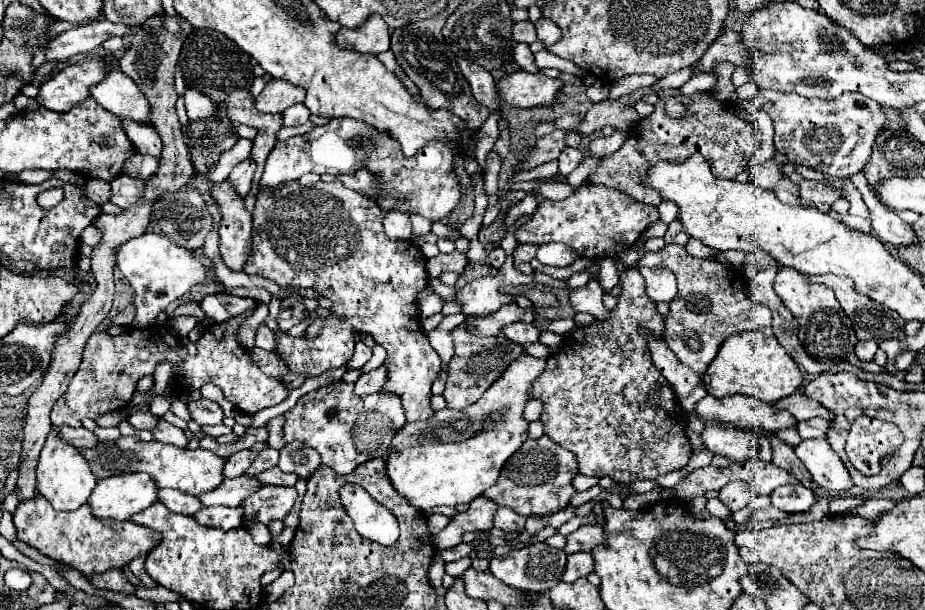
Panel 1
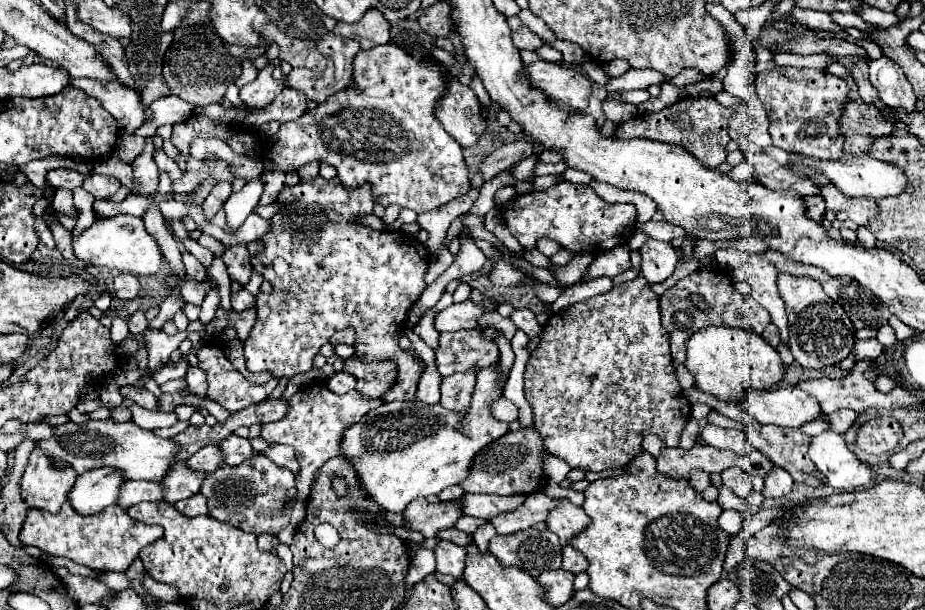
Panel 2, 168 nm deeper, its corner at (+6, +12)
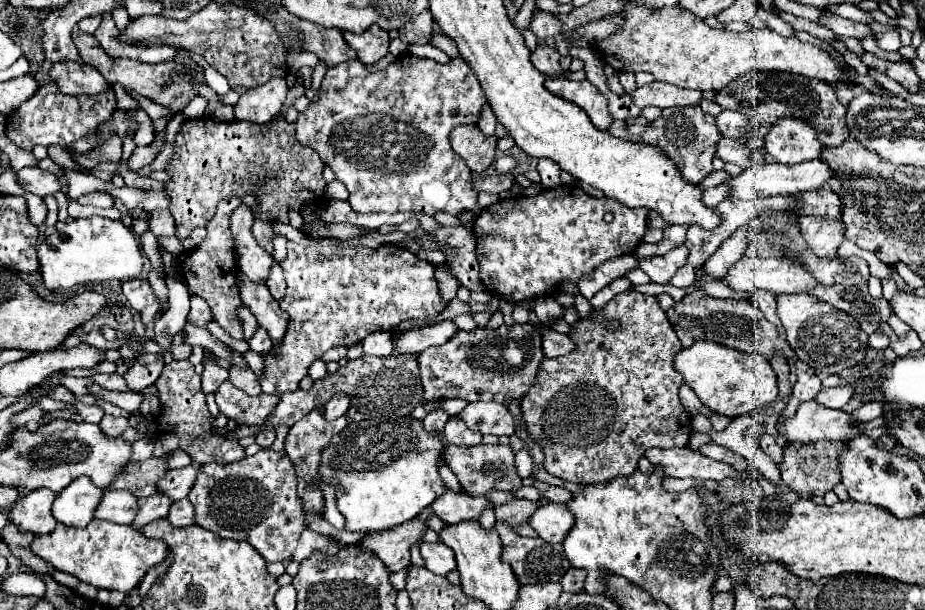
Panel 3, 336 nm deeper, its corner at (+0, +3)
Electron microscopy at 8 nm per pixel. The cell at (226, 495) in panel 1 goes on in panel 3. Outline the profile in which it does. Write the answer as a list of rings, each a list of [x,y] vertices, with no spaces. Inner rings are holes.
[[[154,494],[154,496],[148,496],[148,498],[140,498],[138,500],[138,514],[136,514],[136,518],[130,526],[134,530],[142,530],[142,526],[150,524],[152,520],[166,518],[170,504],[172,504],[170,498],[164,496],[164,494]]]

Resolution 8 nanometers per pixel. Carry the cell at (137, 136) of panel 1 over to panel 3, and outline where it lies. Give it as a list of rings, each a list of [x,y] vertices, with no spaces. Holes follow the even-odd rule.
[[[54,62],[48,70],[50,78],[64,94],[100,94],[110,84],[88,64],[82,62]]]

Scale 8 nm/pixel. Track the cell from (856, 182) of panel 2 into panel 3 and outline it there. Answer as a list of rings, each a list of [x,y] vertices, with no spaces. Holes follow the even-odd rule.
[[[810,160],[810,162],[792,164],[792,166],[772,162],[772,164],[764,164],[764,166],[756,166],[756,168],[746,168],[746,170],[742,170],[742,174],[728,178],[726,184],[730,186],[730,196],[732,198],[750,200],[750,198],[756,198],[756,196],[758,198],[790,196],[790,194],[800,194],[800,192],[806,192],[806,190],[816,190],[822,184],[826,184],[832,176],[834,176],[834,172],[822,160]]]

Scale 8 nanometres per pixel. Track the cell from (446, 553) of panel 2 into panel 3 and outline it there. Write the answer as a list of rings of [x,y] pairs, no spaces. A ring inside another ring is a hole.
[[[422,542],[420,544],[420,554],[422,554],[422,560],[424,560],[424,566],[434,572],[434,574],[440,574],[440,576],[446,576],[448,572],[452,572],[456,568],[456,560],[454,560],[454,552],[442,544],[442,542],[436,542],[436,544],[428,544],[428,542]]]

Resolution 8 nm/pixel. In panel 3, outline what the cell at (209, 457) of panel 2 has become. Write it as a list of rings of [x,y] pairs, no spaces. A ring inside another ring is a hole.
[[[192,462],[186,468],[166,472],[166,476],[162,476],[162,482],[158,482],[158,494],[166,494],[168,498],[172,498],[172,502],[186,498],[194,484],[194,478],[198,476],[198,468],[200,466]]]

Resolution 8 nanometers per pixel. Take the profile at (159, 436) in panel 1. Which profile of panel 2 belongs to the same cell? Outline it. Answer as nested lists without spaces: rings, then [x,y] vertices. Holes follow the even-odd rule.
[[[124,385],[124,387],[120,387],[120,393],[122,393],[124,397],[134,399],[140,407],[144,407],[144,409],[148,409],[148,411],[160,411],[158,399],[156,399],[148,389],[138,389],[138,387]]]

